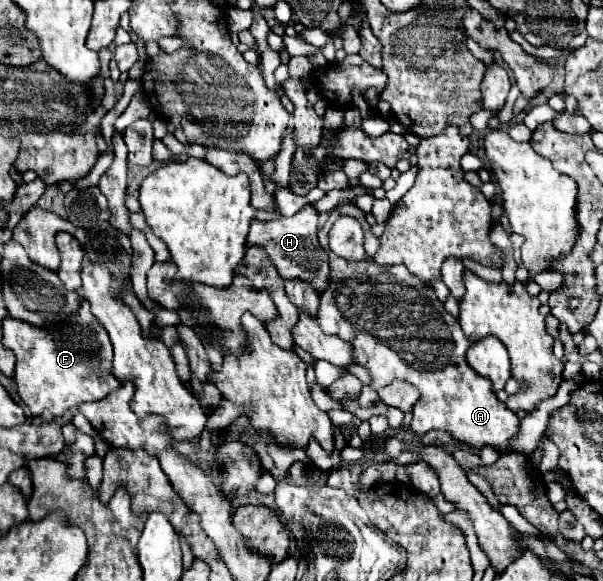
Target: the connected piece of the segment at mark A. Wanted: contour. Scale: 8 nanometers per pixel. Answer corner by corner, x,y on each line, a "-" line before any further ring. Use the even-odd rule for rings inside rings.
347,203
335,207
325,227
318,230
319,243
331,261
331,281
335,281
321,295
319,325
323,331
353,343
355,361
369,369
369,385
375,391
389,385
393,379
405,379
419,389
421,397
412,408
411,429
415,435
423,437
427,431
439,429
473,449
489,445
499,453
517,453
511,451
511,439
519,433
517,415
509,413
509,409
497,401
489,379
475,375
475,371
467,367
465,351
471,347
471,339
463,335
459,323
443,309
433,289
423,285
411,291
355,291
359,283
371,283
385,273
401,279
399,285
405,287
419,281
405,267
401,271
399,265
379,267
373,261
347,261
337,257
329,248
328,234
335,219
343,213
351,213
361,225
367,223
365,213
357,205
-
369,329
375,329
375,333

